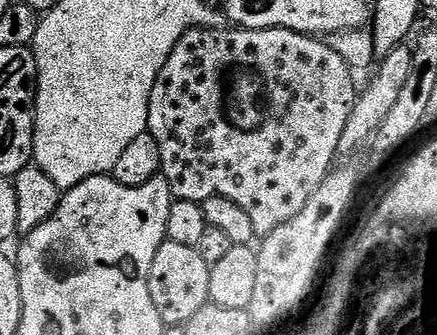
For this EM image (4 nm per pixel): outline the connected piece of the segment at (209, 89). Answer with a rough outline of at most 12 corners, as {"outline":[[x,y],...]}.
{"outline":[[188,30],[151,88],[174,199],[258,236],[339,155],[355,71],[294,30]]}

